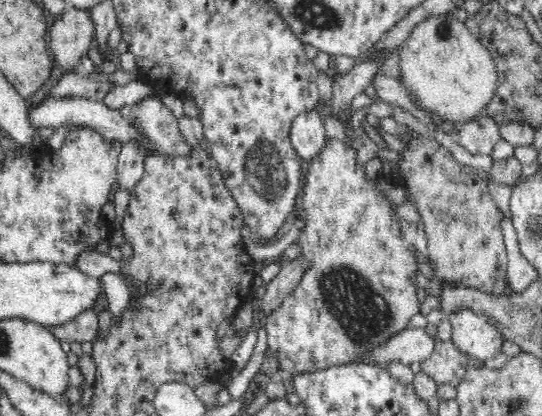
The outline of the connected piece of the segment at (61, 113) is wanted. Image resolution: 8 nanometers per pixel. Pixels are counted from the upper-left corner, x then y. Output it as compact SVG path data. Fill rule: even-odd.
M48 96L35 108L28 111L28 122L36 128L60 128L61 126L78 126L78 128L91 128L104 138L117 140L121 144L130 142L137 137L135 127L129 122L120 110L108 108L101 98L91 101L82 97Z

